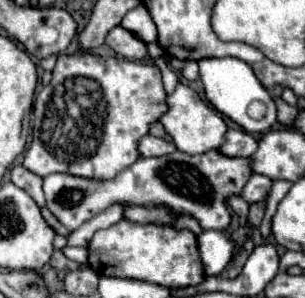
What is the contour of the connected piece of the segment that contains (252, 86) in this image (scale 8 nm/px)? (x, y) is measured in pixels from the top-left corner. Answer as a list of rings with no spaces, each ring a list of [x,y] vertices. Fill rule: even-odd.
[[[222,57],[222,59],[202,59],[200,63],[200,79],[204,85],[204,93],[206,99],[226,117],[230,117],[232,121],[236,121],[240,127],[244,127],[250,133],[262,133],[272,129],[272,125],[276,123],[276,103],[270,97],[270,93],[264,89],[264,85],[258,81],[258,77],[254,75],[252,67],[246,61],[234,59],[234,57]],[[252,101],[262,101],[266,105],[266,115],[262,119],[252,119],[246,109]]]

